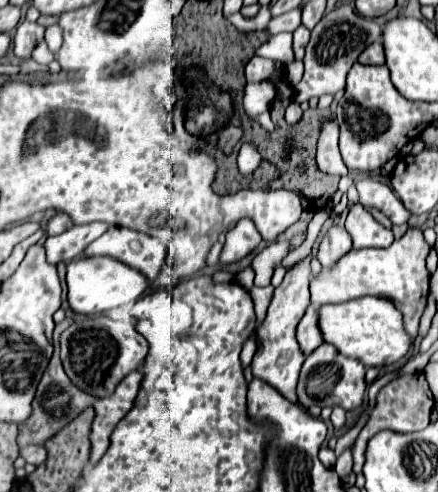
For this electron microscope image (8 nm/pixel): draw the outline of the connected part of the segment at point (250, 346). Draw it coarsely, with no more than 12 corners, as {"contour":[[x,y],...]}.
{"contour":[[256,332],[244,342],[240,354],[244,368],[256,354]]}

